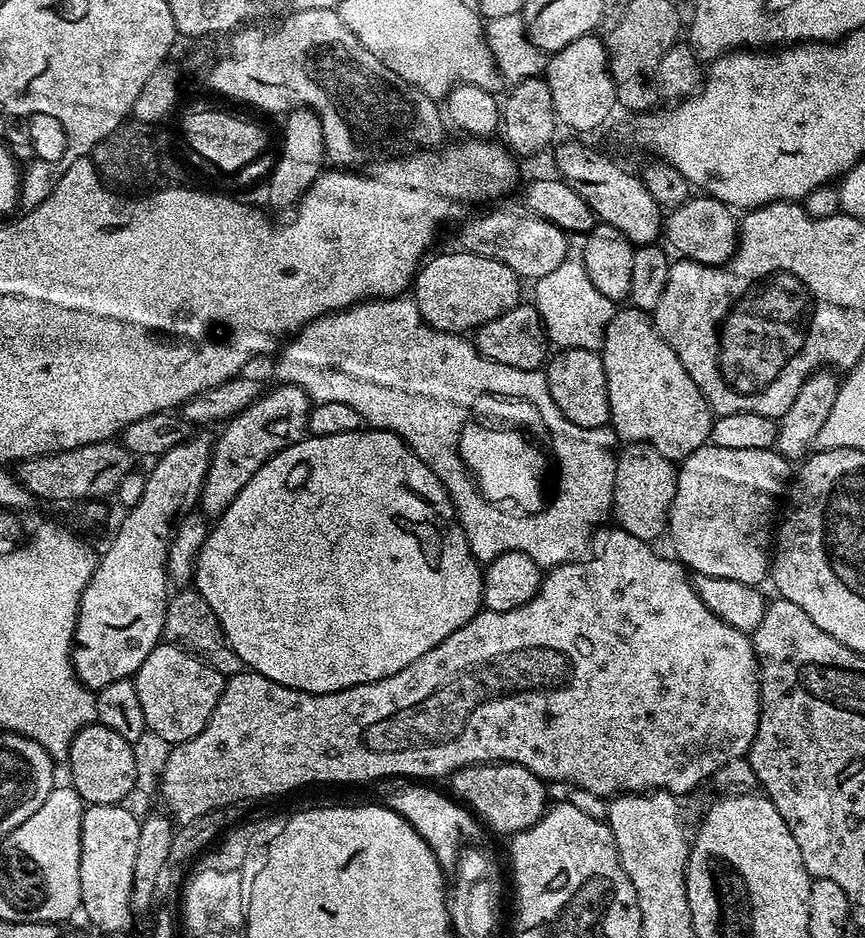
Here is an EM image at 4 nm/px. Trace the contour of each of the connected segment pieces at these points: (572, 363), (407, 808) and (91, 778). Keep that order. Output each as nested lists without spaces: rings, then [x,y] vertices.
[[[577,348],[557,351],[547,361],[546,375],[550,386],[550,398],[554,398],[554,406],[558,406],[558,410],[562,410],[564,417],[574,426],[603,428],[609,423],[610,406],[606,390],[606,370],[604,357],[600,352]]]
[[[420,782],[409,784],[412,784],[409,788],[398,789],[389,800],[386,800],[387,807],[394,809],[403,820],[410,822],[410,826],[414,826],[414,830],[423,838],[426,846],[430,846],[434,858],[440,864],[441,872],[455,873],[460,853],[465,847],[464,839],[472,828],[473,813],[451,795],[443,796],[436,788],[423,788],[420,785],[423,783]]]
[[[98,722],[87,724],[74,738],[68,751],[66,767],[72,775],[71,787],[89,804],[119,804],[127,801],[132,787],[136,784],[136,751],[137,749],[126,738],[114,734]]]

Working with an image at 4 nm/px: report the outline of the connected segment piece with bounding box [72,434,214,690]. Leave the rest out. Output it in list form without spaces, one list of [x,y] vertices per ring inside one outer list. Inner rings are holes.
[[[189,435],[186,442],[162,454],[153,464],[152,473],[145,475],[145,489],[138,503],[124,513],[124,521],[112,540],[112,545],[99,557],[94,574],[80,599],[76,615],[76,629],[72,635],[72,669],[84,685],[93,690],[110,686],[110,682],[135,677],[148,655],[161,643],[164,619],[170,599],[168,579],[168,551],[180,519],[197,507],[200,491],[210,466],[214,440],[210,435]]]

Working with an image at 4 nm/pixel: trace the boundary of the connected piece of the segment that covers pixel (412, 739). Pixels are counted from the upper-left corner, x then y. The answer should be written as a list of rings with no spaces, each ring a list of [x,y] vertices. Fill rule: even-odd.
[[[601,526],[597,528],[592,536],[592,547],[590,555],[587,558],[577,560],[574,564],[559,564],[556,568],[551,569],[545,575],[544,581],[540,583],[538,594],[534,598],[530,598],[530,602],[526,602],[514,610],[506,610],[505,612],[482,610],[474,618],[470,618],[470,622],[466,622],[466,626],[454,630],[454,634],[450,634],[450,638],[438,642],[438,646],[434,646],[434,650],[426,650],[426,654],[422,654],[422,658],[418,658],[418,662],[410,662],[410,666],[406,666],[406,670],[398,670],[398,674],[390,674],[390,678],[382,678],[378,682],[354,686],[341,692],[314,694],[313,692],[299,692],[293,688],[287,688],[251,670],[241,670],[227,677],[222,694],[218,698],[218,706],[214,706],[214,714],[210,714],[210,722],[206,722],[204,729],[193,740],[175,745],[169,751],[172,753],[164,760],[164,769],[160,772],[160,796],[164,799],[165,806],[168,807],[166,809],[167,815],[177,825],[182,825],[186,822],[194,822],[194,818],[202,818],[202,814],[211,812],[213,808],[236,806],[241,803],[239,800],[260,800],[263,796],[280,796],[283,792],[292,792],[295,788],[302,787],[303,784],[360,784],[363,780],[380,780],[383,776],[412,776],[408,778],[444,776],[444,778],[448,778],[451,777],[453,772],[457,772],[459,768],[465,768],[471,764],[494,764],[497,762],[521,764],[522,766],[526,766],[526,770],[530,770],[535,776],[540,777],[545,782],[565,780],[568,786],[572,788],[581,788],[590,794],[598,794],[605,798],[622,796],[629,792],[655,791],[670,792],[677,798],[684,798],[687,792],[694,791],[703,780],[711,781],[716,773],[720,769],[725,768],[730,762],[745,759],[750,746],[754,742],[754,734],[758,730],[758,718],[760,717],[760,667],[752,649],[751,635],[742,630],[734,630],[734,626],[722,622],[722,618],[718,618],[718,614],[714,614],[708,609],[706,602],[702,602],[702,598],[698,598],[696,588],[692,584],[689,573],[679,560],[675,558],[667,560],[666,557],[659,556],[658,553],[652,552],[653,545],[649,541],[642,538],[634,538],[634,534],[626,534],[626,530],[622,530],[618,526],[608,527]]]

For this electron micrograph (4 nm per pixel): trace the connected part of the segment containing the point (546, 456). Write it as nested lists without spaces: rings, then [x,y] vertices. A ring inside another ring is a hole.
[[[480,392],[479,396],[473,397],[471,404],[468,404],[468,412],[464,414],[464,420],[460,420],[460,428],[456,428],[456,460],[460,460],[460,468],[464,468],[464,476],[468,476],[468,484],[472,484],[472,492],[476,492],[476,496],[480,496],[480,500],[484,500],[488,508],[496,508],[500,516],[508,516],[508,520],[537,520],[537,517],[546,516],[551,512],[556,500],[559,500],[560,490],[563,487],[564,466],[560,464],[560,452],[556,452],[556,436],[552,436],[552,428],[548,428],[548,420],[544,420],[544,412],[541,412],[535,401],[527,396],[512,396],[512,392]],[[468,428],[480,428],[497,434],[512,434],[540,456],[542,470],[538,476],[538,502],[540,502],[538,508],[528,510],[512,496],[494,498],[484,490],[480,478],[473,476],[468,464],[470,452],[468,443],[464,441],[464,434]]]

